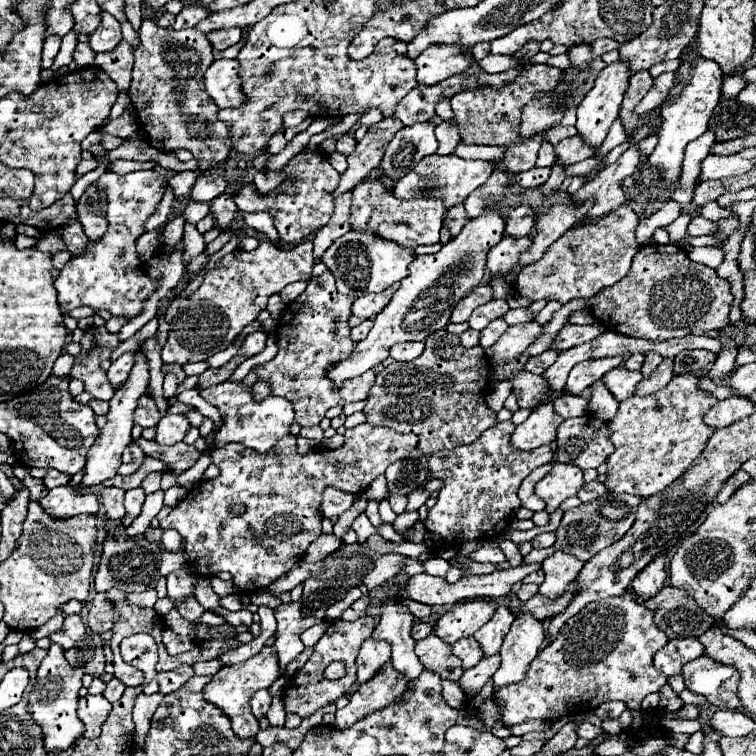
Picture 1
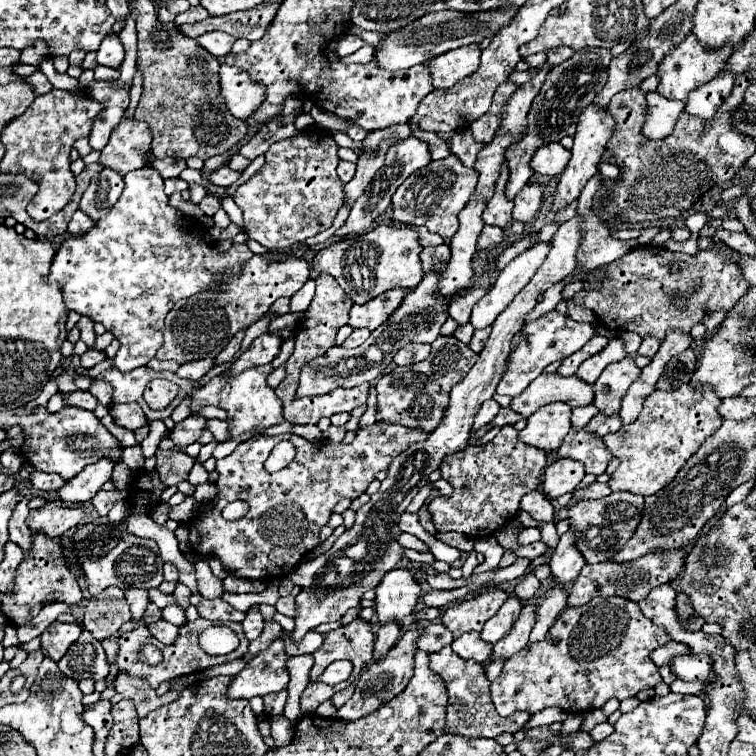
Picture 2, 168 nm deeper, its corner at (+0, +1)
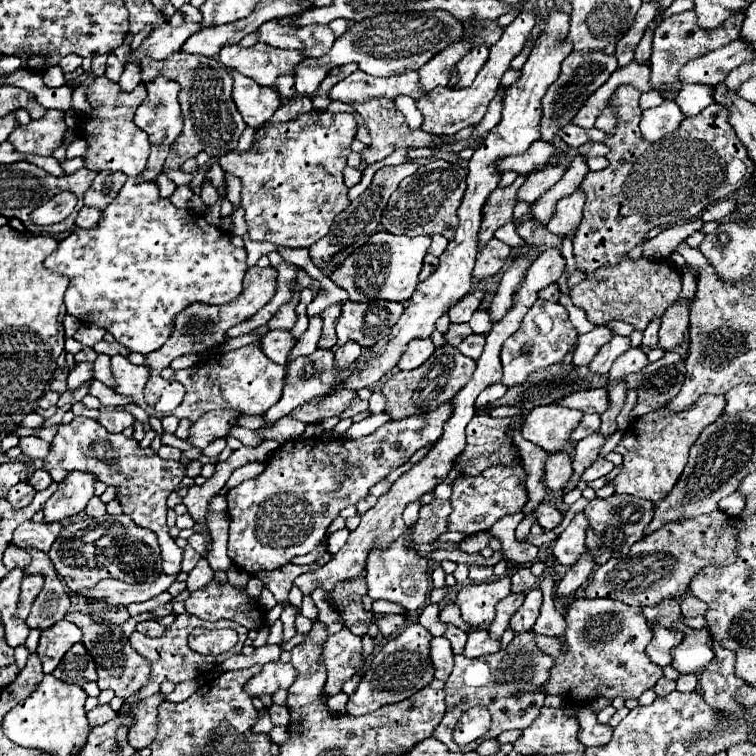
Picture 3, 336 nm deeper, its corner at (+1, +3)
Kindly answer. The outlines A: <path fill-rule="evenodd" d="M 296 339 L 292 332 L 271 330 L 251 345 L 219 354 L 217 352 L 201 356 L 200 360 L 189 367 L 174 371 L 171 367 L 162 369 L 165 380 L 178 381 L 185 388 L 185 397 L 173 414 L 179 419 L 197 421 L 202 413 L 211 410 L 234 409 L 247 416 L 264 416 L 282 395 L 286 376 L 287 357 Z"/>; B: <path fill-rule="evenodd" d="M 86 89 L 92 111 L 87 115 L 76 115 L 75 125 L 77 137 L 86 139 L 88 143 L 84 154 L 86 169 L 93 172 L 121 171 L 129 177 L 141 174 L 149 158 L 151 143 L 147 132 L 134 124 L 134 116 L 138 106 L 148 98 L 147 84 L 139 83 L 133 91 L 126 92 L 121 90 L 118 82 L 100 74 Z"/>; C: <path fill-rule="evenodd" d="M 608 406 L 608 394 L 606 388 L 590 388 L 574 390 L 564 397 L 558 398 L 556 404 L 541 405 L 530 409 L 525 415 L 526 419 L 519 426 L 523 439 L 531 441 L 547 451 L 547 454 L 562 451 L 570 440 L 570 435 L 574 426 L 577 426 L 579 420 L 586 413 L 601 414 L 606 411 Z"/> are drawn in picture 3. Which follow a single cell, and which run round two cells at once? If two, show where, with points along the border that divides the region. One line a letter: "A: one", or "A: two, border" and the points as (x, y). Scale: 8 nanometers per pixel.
A: two, border (258, 341), (260, 349), (271, 360), (285, 366)
B: one
C: two, border (556, 404), (577, 408), (584, 413)

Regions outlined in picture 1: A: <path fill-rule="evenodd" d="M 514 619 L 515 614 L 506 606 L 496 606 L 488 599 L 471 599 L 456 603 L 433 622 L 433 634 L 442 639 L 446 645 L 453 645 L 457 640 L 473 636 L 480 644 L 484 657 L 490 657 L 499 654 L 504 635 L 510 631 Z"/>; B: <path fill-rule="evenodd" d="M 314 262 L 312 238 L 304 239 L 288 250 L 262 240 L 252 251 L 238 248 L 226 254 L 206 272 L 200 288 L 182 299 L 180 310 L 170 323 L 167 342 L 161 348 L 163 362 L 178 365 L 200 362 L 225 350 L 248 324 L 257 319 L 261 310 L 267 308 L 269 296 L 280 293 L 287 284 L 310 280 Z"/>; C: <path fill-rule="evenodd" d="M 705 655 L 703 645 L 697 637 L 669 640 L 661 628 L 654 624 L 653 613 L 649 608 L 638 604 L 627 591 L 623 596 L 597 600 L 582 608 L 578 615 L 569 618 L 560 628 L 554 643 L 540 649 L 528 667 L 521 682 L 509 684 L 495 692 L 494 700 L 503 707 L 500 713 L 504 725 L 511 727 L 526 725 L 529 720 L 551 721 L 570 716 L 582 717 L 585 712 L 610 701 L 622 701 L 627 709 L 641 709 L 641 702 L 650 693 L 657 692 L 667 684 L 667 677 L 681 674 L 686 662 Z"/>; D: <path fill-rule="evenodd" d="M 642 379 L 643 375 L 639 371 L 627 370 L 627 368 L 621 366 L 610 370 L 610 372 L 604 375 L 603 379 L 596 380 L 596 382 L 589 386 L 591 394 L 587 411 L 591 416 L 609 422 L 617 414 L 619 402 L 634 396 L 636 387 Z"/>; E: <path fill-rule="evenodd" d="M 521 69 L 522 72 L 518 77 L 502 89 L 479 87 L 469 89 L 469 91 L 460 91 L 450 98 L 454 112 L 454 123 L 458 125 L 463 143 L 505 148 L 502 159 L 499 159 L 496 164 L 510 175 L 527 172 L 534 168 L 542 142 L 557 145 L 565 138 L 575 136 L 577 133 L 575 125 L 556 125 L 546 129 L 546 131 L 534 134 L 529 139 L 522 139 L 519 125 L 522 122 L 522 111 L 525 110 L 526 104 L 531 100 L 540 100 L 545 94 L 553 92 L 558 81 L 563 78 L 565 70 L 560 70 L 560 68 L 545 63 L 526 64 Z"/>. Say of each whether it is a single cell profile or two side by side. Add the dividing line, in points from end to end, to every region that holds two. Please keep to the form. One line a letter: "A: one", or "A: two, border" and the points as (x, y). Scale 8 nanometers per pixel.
A: two, border (496, 606), (490, 617), (473, 635)
B: one
C: two, border (669, 641), (652, 657), (653, 665), (666, 677)
D: two, border (603, 379), (604, 386), (618, 402)
E: one

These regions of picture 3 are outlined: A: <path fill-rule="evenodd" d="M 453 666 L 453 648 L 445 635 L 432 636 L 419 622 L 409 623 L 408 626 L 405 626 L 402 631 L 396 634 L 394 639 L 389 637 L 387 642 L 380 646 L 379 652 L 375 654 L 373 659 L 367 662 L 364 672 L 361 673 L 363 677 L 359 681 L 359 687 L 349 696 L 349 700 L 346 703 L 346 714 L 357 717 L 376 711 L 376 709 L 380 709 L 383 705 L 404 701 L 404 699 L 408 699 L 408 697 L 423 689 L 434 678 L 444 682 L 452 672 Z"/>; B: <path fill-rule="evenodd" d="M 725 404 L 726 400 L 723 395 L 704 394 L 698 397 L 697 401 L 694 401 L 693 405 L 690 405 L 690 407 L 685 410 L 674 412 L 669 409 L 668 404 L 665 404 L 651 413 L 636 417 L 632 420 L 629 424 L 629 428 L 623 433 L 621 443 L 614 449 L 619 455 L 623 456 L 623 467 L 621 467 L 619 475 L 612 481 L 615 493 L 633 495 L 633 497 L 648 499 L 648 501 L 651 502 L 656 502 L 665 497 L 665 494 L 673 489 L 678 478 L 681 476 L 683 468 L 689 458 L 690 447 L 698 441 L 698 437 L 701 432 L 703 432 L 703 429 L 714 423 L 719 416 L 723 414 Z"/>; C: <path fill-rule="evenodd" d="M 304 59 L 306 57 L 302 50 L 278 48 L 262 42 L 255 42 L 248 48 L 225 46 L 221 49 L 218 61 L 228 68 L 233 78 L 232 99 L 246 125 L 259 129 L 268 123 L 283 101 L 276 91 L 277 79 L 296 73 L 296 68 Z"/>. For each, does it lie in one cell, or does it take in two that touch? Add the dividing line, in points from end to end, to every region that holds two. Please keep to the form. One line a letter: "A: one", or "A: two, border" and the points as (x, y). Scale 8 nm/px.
A: two, border (432, 636), (429, 641), (428, 656), (433, 669), (433, 678)
B: one
C: two, border (229, 70), (235, 68), (242, 74), (250, 76), (258, 84), (275, 88)

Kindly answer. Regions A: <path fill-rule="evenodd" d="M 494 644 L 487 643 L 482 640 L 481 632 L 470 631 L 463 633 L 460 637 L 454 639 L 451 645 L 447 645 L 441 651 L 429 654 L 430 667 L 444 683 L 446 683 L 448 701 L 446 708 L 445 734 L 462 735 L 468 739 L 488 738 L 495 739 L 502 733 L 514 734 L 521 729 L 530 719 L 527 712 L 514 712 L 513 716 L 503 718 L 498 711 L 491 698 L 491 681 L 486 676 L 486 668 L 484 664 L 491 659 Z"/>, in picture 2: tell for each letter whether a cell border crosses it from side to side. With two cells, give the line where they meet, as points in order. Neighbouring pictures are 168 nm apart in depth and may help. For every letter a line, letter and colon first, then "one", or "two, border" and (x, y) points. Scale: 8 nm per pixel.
A: two, border (451, 645), (451, 648), (463, 658), (472, 659), (483, 665)

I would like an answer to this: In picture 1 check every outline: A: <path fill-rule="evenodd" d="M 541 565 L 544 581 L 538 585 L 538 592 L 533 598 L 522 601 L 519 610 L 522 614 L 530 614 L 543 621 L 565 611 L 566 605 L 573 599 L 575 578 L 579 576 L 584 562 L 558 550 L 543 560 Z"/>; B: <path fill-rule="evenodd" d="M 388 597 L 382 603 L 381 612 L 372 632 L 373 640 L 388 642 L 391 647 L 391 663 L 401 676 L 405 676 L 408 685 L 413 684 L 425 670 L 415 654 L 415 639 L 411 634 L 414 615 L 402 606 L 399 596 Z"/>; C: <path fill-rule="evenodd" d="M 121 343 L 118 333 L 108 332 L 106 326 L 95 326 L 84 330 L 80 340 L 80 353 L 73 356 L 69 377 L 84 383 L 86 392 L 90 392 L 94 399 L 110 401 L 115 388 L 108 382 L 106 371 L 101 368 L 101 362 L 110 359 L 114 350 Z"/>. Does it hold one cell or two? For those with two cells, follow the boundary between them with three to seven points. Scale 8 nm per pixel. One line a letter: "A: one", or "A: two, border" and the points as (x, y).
A: two, border (574, 582), (571, 582), (553, 600), (536, 593)
B: one
C: one

